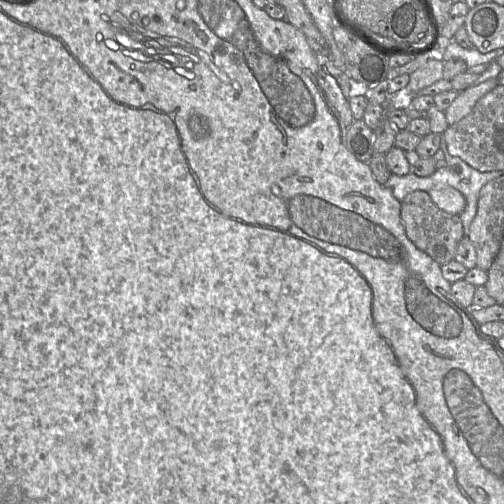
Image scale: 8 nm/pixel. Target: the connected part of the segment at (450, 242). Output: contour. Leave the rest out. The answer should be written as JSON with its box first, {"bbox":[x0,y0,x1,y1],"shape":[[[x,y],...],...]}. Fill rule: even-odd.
{"bbox":[400,190,466,265],"shape":[[[420,190],[409,193],[401,201],[400,215],[407,237],[419,250],[428,254],[440,265],[455,260],[458,244],[466,237],[459,215],[441,210],[432,201],[428,192]]]}

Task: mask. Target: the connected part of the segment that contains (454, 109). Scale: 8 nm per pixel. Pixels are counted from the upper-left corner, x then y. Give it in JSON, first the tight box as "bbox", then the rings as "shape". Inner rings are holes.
{"bbox":[444,78,498,124],"shape":[[[491,78],[458,92],[454,101],[444,111],[448,124],[454,124],[466,117],[478,100],[498,84],[498,79]]]}

